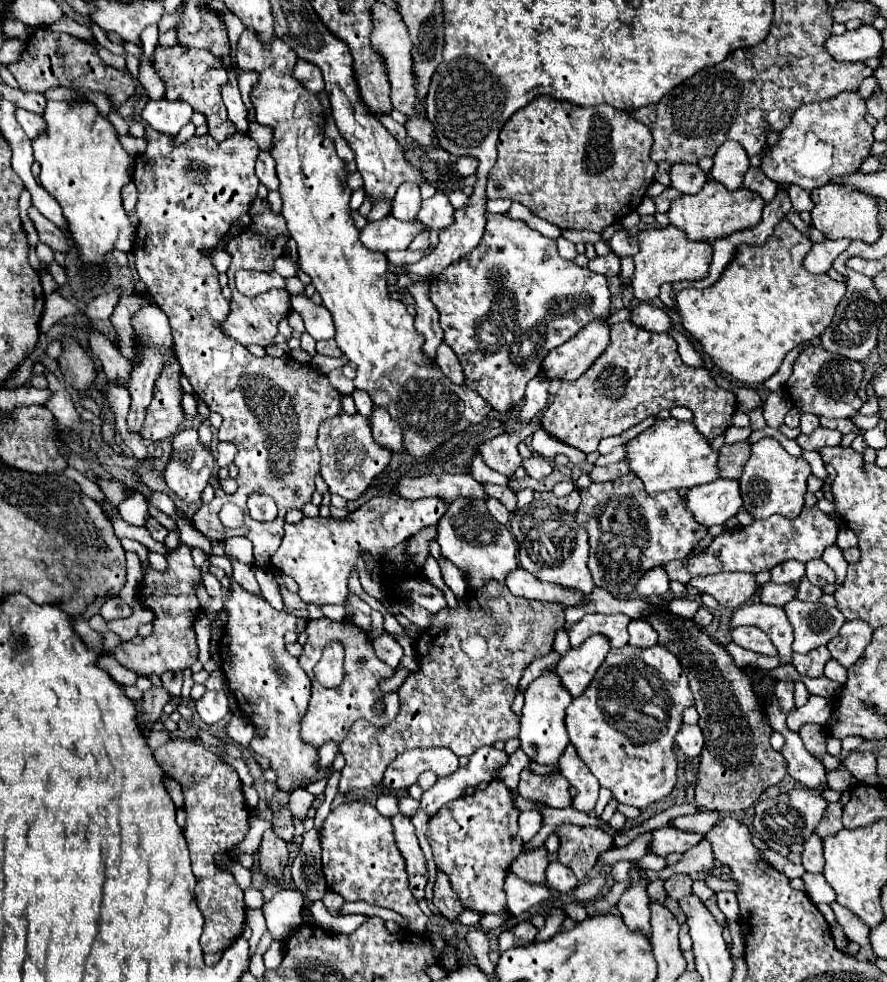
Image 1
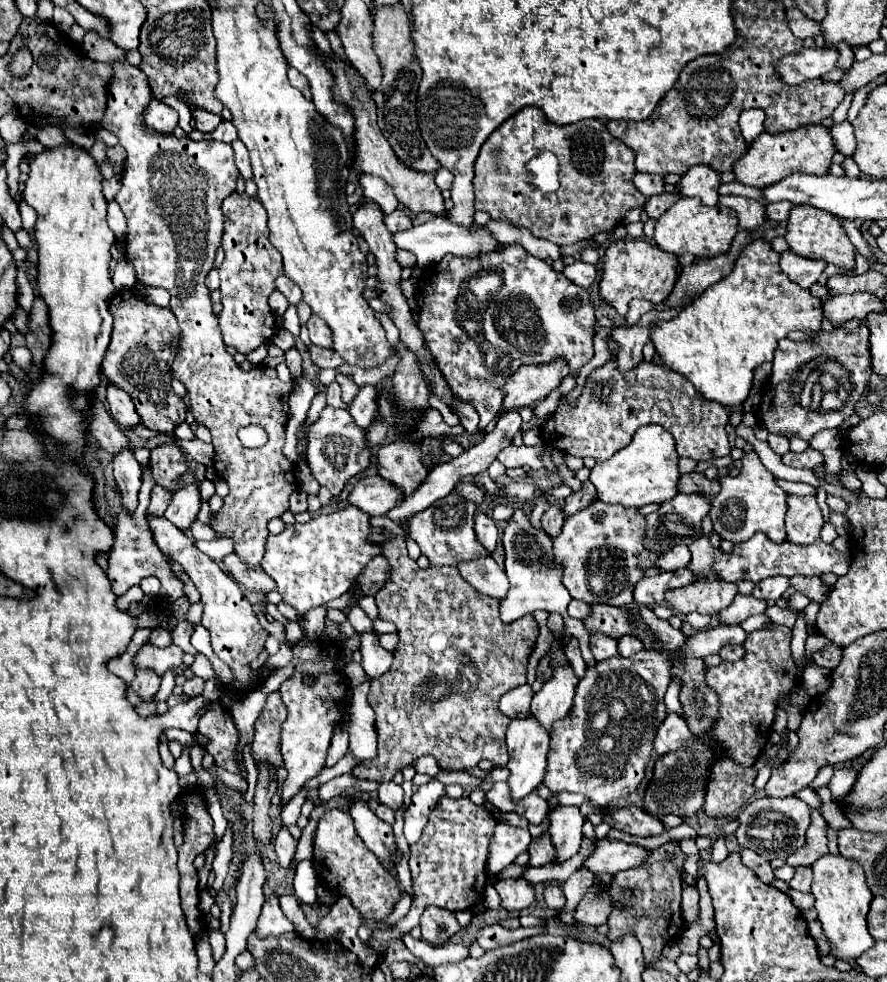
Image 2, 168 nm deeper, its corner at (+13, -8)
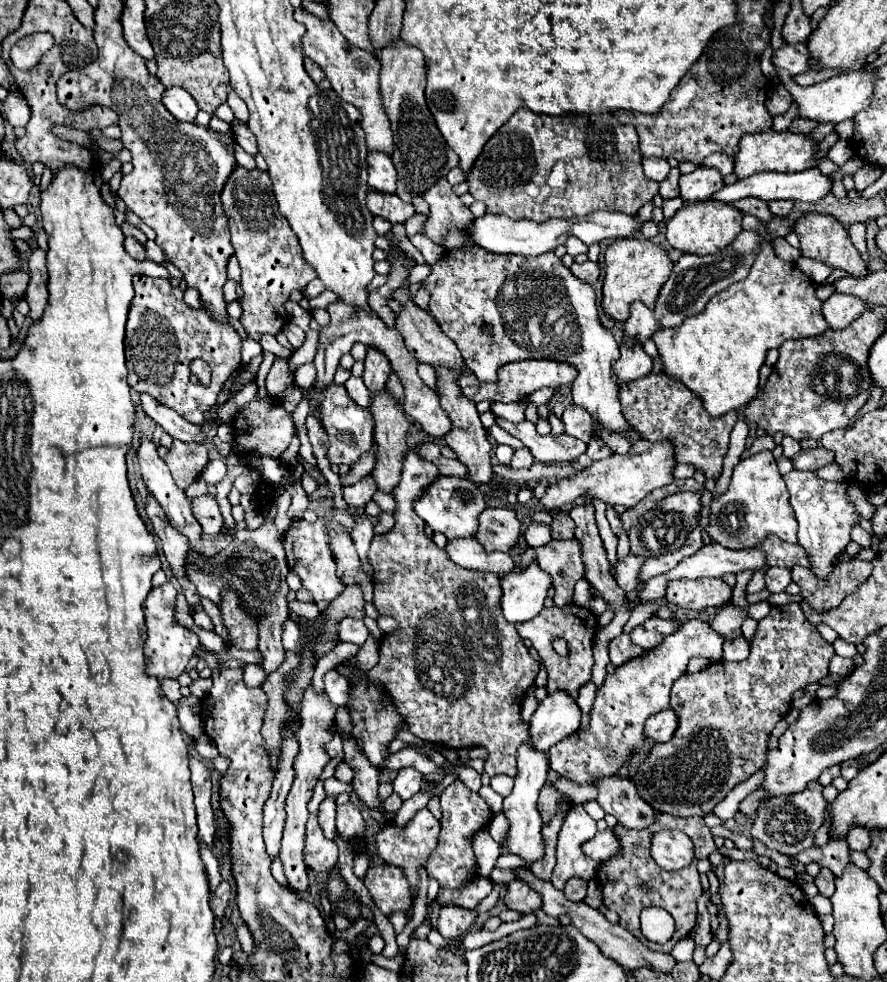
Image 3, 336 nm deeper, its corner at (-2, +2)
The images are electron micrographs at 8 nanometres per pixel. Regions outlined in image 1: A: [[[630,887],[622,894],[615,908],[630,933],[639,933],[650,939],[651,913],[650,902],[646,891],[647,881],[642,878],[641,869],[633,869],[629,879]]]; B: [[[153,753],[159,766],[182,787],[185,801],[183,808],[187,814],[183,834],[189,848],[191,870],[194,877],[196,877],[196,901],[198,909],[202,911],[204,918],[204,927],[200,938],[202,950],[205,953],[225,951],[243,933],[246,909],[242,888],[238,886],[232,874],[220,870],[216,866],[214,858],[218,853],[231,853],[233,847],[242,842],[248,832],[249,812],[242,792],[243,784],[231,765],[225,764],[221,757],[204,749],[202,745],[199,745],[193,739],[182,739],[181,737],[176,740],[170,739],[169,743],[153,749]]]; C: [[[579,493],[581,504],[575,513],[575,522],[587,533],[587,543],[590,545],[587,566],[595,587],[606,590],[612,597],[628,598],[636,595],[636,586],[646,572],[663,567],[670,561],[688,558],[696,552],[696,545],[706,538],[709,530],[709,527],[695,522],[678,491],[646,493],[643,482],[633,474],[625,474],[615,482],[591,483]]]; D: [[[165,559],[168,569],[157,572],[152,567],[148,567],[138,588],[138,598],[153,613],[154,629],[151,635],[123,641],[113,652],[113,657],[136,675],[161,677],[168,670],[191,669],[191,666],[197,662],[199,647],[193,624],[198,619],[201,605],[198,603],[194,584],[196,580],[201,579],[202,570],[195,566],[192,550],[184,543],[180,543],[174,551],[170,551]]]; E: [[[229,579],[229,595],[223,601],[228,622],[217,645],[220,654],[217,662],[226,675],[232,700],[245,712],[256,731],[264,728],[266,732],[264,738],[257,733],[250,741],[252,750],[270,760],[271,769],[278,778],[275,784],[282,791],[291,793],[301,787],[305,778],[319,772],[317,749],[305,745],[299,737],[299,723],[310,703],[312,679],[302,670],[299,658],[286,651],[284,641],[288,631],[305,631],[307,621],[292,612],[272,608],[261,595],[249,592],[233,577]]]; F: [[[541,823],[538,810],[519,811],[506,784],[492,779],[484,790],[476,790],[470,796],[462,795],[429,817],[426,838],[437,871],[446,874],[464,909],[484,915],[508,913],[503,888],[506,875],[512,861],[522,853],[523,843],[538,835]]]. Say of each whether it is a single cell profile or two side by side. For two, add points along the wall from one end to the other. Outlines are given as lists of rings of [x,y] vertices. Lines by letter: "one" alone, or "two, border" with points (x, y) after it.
A: one
B: one
C: one
D: one
E: one
F: two, border (520, 811), (518, 814), (517, 833), (523, 842)

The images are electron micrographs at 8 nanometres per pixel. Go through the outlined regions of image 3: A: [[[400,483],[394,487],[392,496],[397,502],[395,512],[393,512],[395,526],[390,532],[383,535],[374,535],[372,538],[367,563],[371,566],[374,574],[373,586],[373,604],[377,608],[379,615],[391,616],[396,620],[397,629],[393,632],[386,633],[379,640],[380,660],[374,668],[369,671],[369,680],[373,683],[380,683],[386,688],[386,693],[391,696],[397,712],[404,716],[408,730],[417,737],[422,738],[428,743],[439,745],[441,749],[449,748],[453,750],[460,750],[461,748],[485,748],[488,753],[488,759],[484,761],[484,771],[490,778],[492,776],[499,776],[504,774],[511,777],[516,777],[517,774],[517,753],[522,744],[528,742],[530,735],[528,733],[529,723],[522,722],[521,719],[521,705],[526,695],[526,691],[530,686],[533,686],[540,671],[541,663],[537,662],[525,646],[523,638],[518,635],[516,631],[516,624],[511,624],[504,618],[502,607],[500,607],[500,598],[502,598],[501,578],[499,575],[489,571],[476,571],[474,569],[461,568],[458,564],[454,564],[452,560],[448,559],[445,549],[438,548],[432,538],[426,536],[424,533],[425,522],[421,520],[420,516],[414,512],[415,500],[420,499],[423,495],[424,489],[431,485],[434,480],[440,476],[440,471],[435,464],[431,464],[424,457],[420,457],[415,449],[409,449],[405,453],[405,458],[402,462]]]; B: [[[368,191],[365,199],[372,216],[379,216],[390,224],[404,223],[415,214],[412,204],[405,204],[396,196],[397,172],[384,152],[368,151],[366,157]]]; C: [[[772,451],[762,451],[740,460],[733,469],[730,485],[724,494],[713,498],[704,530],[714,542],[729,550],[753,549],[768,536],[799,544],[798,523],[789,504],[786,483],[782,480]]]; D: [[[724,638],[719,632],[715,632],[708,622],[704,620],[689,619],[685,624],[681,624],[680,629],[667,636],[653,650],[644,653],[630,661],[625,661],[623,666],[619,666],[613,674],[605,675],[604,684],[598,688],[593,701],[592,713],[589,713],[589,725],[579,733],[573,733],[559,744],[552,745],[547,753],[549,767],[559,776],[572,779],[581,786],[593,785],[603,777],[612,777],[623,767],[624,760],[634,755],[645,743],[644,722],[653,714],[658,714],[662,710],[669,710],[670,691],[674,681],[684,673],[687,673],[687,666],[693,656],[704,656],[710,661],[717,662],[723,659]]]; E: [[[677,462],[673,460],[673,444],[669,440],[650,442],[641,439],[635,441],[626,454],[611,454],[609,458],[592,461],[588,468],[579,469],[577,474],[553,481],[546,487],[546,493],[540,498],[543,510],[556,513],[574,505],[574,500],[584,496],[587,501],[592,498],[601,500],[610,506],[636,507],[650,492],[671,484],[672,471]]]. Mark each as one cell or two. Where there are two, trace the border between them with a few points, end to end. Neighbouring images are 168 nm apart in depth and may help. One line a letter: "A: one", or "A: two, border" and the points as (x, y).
A: one
B: two, border (368, 187), (381, 191), (394, 193)
C: one
D: one
E: one

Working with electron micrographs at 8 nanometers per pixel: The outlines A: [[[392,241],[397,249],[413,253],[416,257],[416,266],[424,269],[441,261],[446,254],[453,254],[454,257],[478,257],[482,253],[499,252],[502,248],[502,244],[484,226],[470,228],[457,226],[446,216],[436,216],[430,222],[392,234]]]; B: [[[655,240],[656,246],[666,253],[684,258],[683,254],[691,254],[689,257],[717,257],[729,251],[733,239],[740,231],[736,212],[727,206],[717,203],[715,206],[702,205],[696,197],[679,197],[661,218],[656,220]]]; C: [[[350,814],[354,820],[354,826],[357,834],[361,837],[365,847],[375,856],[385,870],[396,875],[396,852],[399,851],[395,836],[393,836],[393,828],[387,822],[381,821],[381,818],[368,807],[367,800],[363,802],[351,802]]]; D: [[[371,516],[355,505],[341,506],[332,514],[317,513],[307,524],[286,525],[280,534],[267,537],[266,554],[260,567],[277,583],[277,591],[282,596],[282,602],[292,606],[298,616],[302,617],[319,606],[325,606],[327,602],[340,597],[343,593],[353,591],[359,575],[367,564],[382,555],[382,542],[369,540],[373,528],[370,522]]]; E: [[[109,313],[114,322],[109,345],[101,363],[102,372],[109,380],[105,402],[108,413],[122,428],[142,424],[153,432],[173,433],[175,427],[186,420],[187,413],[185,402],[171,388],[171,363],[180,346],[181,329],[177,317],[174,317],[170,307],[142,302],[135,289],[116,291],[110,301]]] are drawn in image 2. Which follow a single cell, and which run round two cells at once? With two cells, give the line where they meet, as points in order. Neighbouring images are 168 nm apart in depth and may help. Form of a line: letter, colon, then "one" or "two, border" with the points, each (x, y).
A: one
B: one
C: one
D: one
E: two, border (109, 383), (111, 382), (118, 386), (128, 394), (134, 404), (140, 423)

